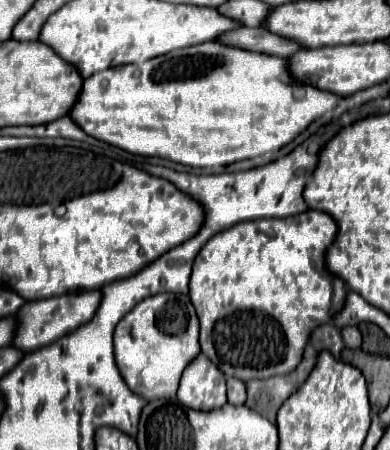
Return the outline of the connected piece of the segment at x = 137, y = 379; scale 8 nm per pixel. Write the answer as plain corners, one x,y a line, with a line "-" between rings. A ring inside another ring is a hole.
174,292
148,296
116,326
114,354
118,370
130,390
146,400
176,396
182,372
200,354
198,336
200,322
188,296

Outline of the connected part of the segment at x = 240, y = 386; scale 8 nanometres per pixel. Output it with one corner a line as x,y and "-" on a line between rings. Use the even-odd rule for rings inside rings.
228,378
228,402
230,404
244,404
246,402
246,384
242,380

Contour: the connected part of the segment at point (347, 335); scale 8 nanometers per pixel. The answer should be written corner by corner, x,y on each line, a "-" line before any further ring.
356,326
342,328
342,338
344,338
346,348
360,348
362,346
362,334
360,334
360,330

